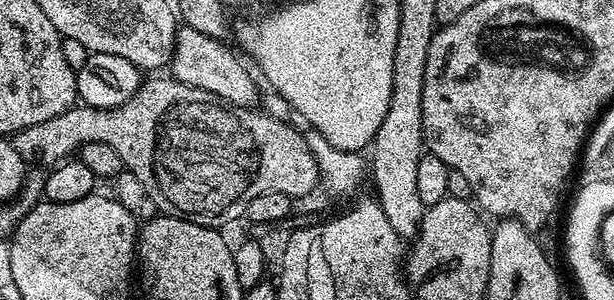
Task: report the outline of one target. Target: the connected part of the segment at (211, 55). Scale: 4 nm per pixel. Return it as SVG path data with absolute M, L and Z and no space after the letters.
M188 27L178 28L171 62L172 80L182 81L184 85L194 85L197 89L215 95L228 105L252 109L258 103L257 85L245 65L228 49L225 41L216 41L199 31Z

